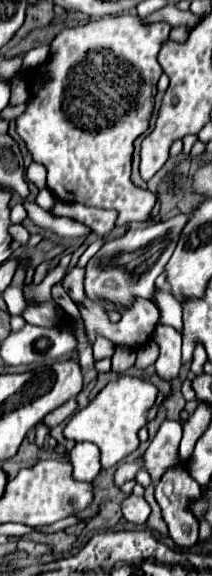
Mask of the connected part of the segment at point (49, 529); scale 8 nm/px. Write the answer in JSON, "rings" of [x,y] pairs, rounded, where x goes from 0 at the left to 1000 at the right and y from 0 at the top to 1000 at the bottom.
{"rings":[[[325,896],[283,905],[259,906],[250,911],[231,913],[184,913],[170,915],[170,922],[208,927],[259,925],[283,920],[307,920],[316,915],[354,911],[382,905],[410,905],[410,901],[377,901],[358,896]]]}

